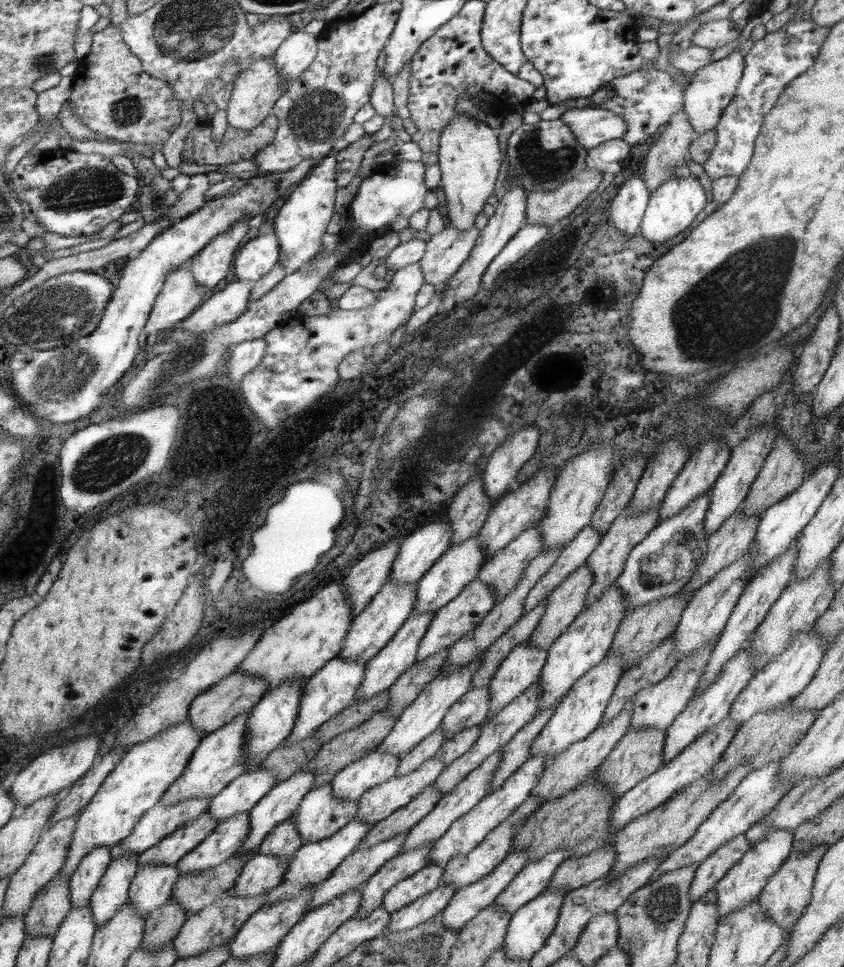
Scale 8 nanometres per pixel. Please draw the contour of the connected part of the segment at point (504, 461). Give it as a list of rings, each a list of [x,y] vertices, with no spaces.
[[[526,428],[493,451],[482,473],[484,492],[492,503],[519,487],[516,477],[534,456],[538,438],[540,434],[536,428]]]

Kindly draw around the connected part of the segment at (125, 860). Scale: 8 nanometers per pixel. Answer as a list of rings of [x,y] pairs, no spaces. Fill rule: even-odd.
[[[131,854],[109,862],[89,900],[96,927],[106,925],[127,903],[132,879],[139,869],[137,858],[138,854]]]

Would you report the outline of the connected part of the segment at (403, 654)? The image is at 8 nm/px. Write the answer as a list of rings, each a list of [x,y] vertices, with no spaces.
[[[415,612],[410,615],[410,618],[404,626],[401,627],[401,631],[393,637],[386,647],[382,648],[381,652],[378,652],[377,656],[374,656],[369,663],[366,663],[365,679],[362,680],[360,688],[358,688],[356,700],[360,699],[372,699],[376,695],[380,695],[382,691],[386,691],[392,687],[397,680],[402,676],[402,673],[406,673],[408,669],[413,668],[417,663],[418,647],[421,646],[421,641],[425,638],[426,632],[429,631],[429,626],[433,622],[433,616],[435,612]]]

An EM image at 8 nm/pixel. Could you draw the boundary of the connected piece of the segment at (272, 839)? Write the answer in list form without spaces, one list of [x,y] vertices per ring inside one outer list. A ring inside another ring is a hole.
[[[289,818],[283,820],[273,832],[265,839],[265,842],[257,848],[260,854],[270,856],[291,856],[303,844],[305,840],[298,834],[295,820]]]

